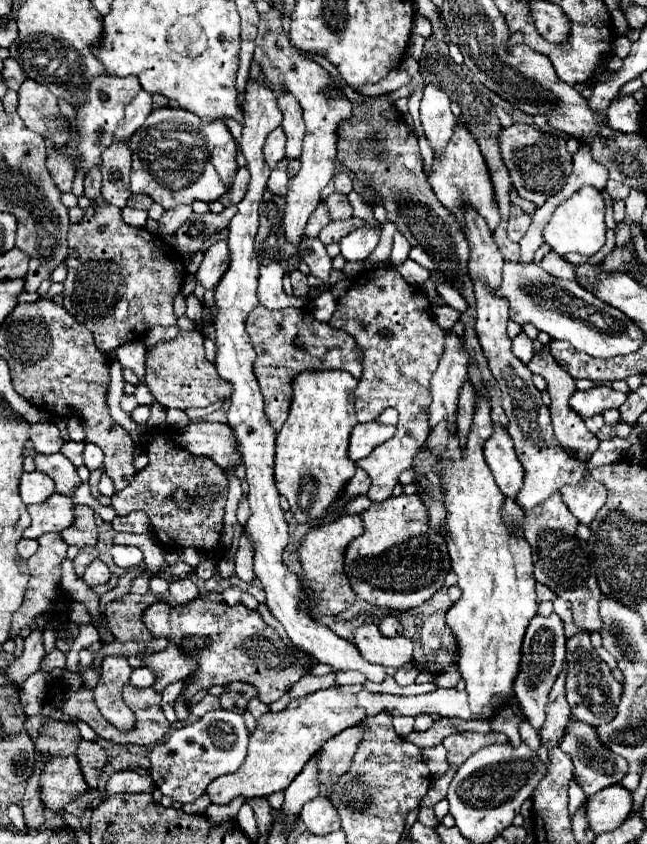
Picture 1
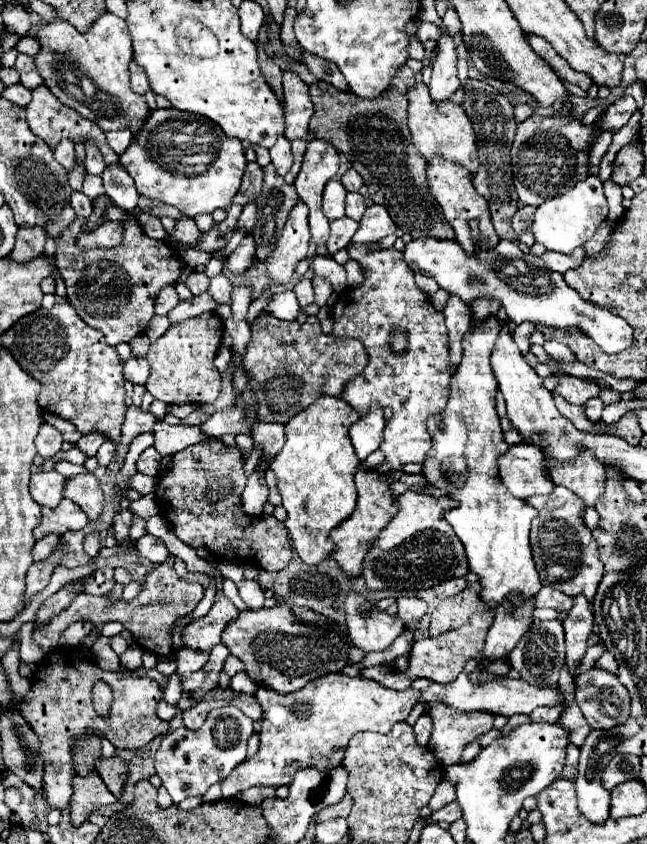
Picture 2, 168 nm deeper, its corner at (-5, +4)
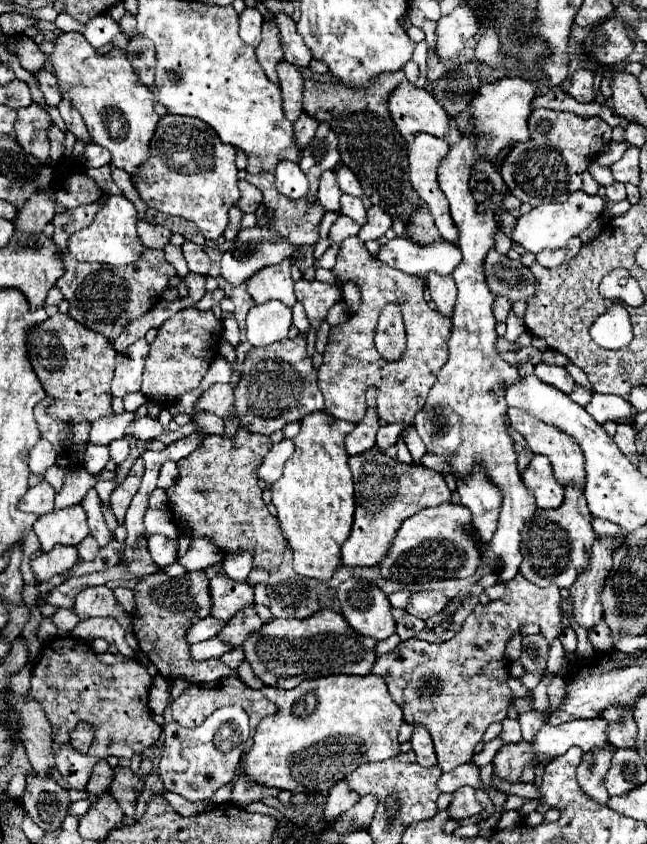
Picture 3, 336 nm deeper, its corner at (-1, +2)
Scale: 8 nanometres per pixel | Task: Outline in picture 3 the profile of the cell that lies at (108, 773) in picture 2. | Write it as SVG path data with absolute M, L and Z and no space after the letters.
M116 767L114 783L110 785L110 795L114 795L114 799L118 799L126 817L134 817L136 799L142 789L144 789L144 781L136 773L132 773L126 767Z

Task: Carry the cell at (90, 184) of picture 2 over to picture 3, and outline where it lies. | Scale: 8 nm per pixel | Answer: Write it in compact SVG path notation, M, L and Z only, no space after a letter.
M102 193L102 199L106 199L106 207L102 207L92 225L74 233L68 241L70 251L78 261L88 261L88 263L106 263L106 265L128 265L140 259L142 251L146 249L142 241L138 239L136 233L136 223L138 223L138 213L134 205L124 197L124 195L106 195Z

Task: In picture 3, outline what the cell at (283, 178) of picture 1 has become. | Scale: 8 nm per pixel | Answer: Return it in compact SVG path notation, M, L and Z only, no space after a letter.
M302 113L302 115L296 119L296 123L294 123L294 133L296 133L296 141L298 141L298 145L300 145L302 149L304 149L306 143L314 137L316 129L318 129L318 121L316 121L314 117L310 117L308 113Z

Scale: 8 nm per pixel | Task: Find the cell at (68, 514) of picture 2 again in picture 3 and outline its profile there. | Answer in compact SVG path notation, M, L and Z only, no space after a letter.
M72 505L62 511L42 515L34 523L34 531L40 539L42 551L52 551L56 545L80 545L88 537L86 511L80 505Z

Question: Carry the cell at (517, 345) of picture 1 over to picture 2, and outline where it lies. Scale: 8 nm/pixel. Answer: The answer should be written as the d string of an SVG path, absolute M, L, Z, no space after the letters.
M522 323L522 325L518 325L516 329L514 329L514 341L516 341L516 345L518 345L518 349L522 351L522 353L526 353L528 349L530 349L530 335L536 331L536 325L532 325L532 323Z

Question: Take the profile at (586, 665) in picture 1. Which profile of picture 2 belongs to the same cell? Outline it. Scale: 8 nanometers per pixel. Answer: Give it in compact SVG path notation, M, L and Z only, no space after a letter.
M594 665L574 679L576 703L592 729L610 729L630 715L628 689L610 671Z

